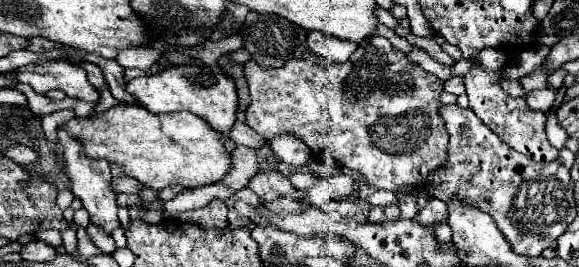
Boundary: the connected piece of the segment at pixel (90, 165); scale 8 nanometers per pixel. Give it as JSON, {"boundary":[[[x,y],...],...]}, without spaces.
{"boundary":[[[60,125],[58,127],[58,141],[64,147],[64,157],[68,165],[68,177],[72,181],[72,193],[76,199],[82,201],[82,205],[88,209],[92,223],[100,225],[106,233],[112,233],[116,227],[120,227],[120,221],[116,217],[118,205],[116,205],[116,193],[112,191],[112,175],[110,175],[110,163],[106,159],[90,159],[82,155],[82,141],[74,139],[70,131]]]}

